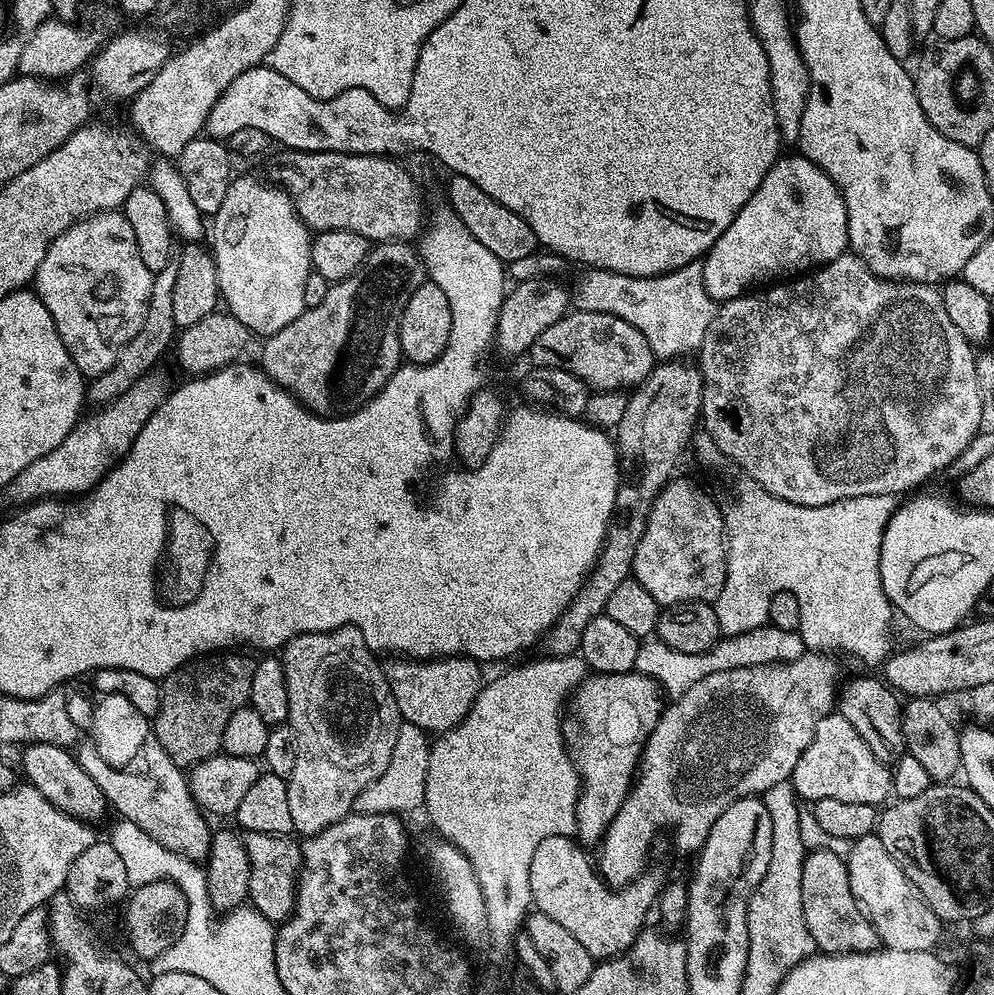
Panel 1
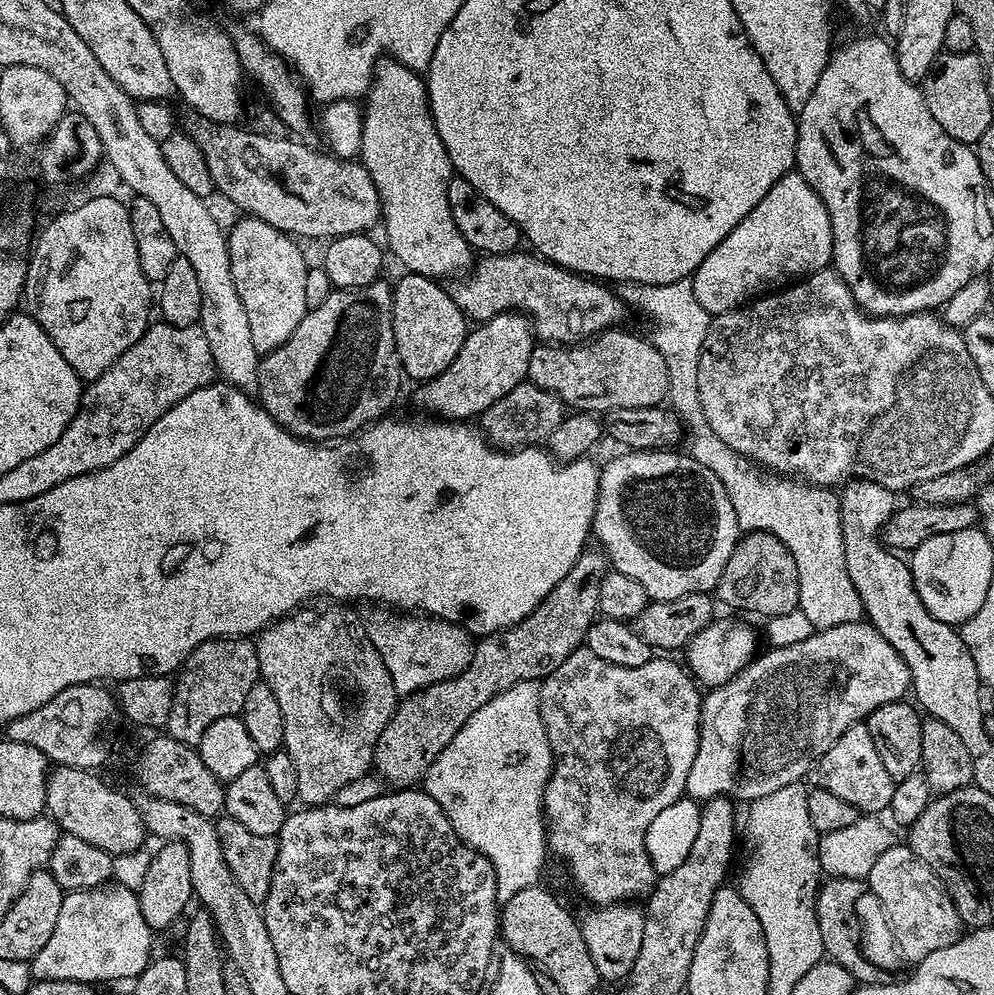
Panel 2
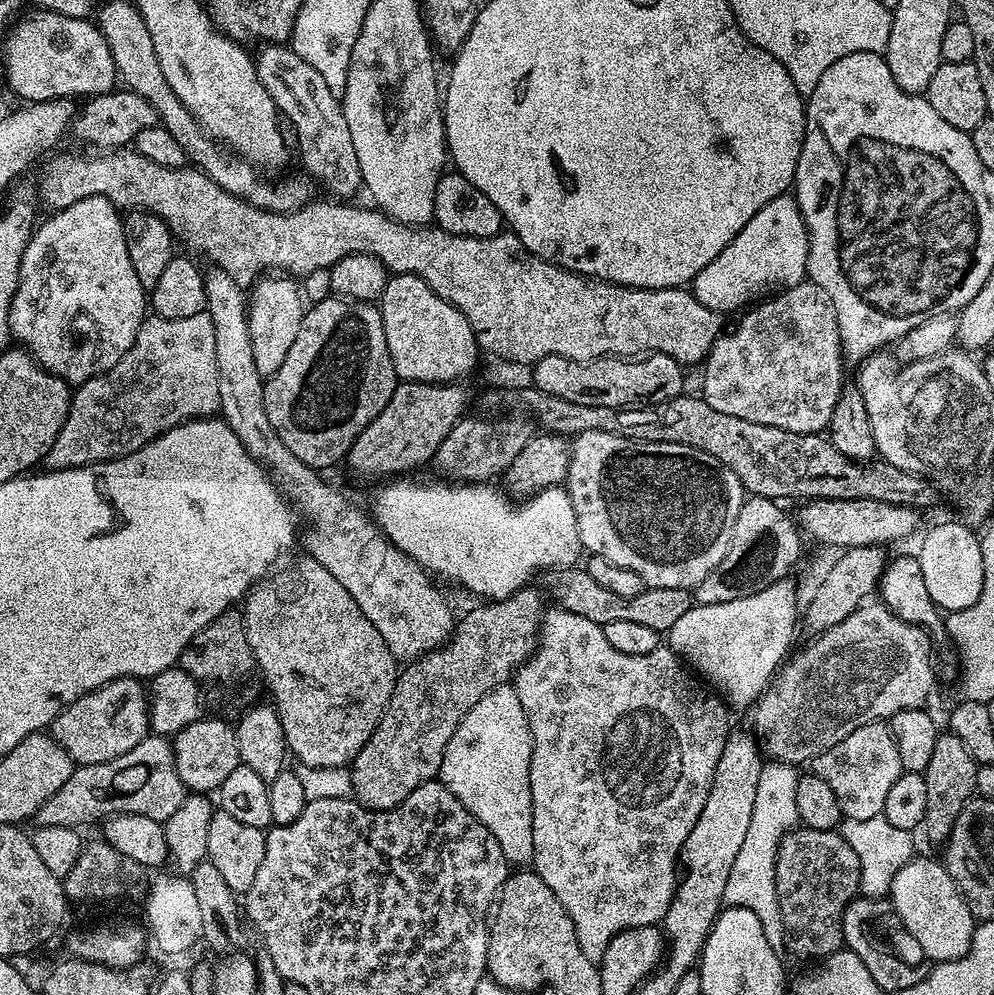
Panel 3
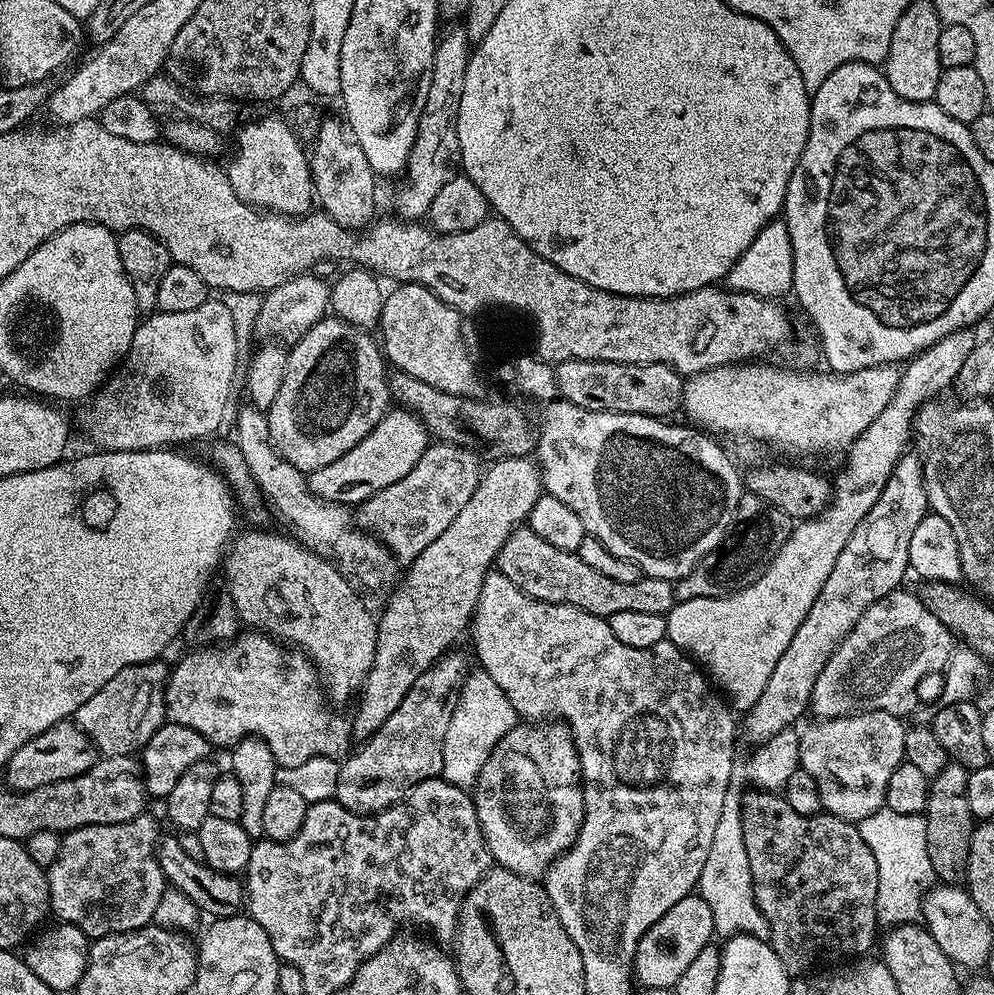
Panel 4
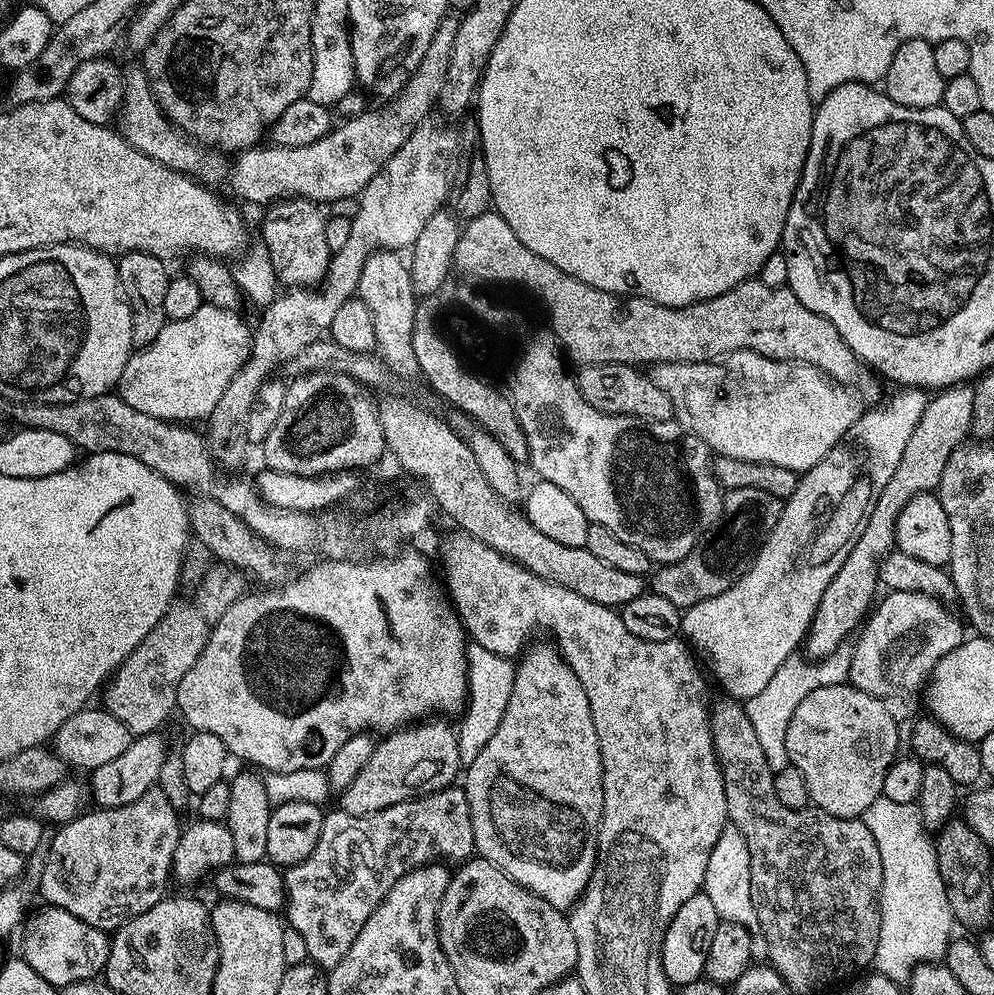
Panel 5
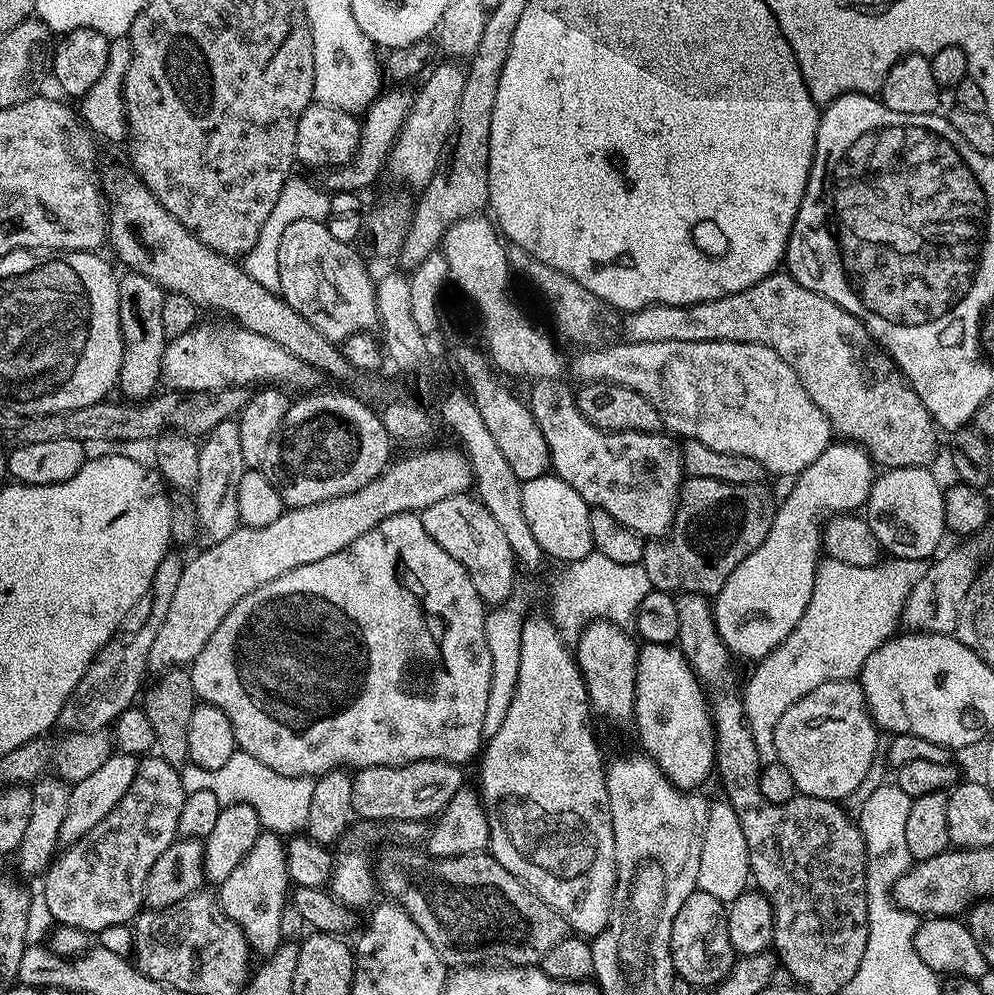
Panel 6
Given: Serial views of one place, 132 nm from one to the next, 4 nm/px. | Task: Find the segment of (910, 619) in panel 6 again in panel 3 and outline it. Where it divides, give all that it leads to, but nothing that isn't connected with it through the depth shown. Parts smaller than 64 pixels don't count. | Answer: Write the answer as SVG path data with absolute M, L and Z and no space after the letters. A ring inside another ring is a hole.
M865 602L859 608L854 610L854 614L850 614L850 618L842 618L842 622L838 622L838 626L830 626L830 630L819 633L804 649L793 651L790 658L785 659L782 667L777 671L774 677L774 683L765 691L751 709L752 722L756 726L755 733L762 741L762 748L765 753L773 761L790 764L793 766L801 766L807 762L815 761L826 750L830 750L834 746L838 746L838 742L842 742L842 738L846 738L850 734L854 734L854 730L858 730L867 724L875 724L877 722L887 721L894 714L898 714L902 710L910 710L911 708L924 708L927 705L928 695L932 692L932 683L936 680L936 672L932 669L932 643L933 637L925 632L923 627L918 624L898 618L898 614L894 614L887 608L883 602Z

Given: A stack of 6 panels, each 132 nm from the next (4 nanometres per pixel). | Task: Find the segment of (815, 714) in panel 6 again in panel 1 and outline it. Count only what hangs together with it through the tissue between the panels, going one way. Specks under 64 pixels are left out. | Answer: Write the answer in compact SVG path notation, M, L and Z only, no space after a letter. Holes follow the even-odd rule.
M838 714L824 716L822 722L818 722L818 730L814 730L810 746L806 746L802 758L798 758L798 766L794 766L790 783L804 802L838 798L841 802L866 802L880 806L892 796L889 765L874 758L874 750L862 742L862 734L858 734L858 730Z

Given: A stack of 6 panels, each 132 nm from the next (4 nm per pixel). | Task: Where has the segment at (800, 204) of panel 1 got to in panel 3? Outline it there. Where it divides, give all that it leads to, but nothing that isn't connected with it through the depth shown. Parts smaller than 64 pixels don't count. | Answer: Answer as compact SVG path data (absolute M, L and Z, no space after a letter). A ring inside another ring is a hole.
M785 194L766 202L766 206L762 206L762 210L758 210L758 214L754 214L754 218L746 222L746 226L742 226L734 242L730 242L730 246L726 246L726 250L722 250L722 254L718 254L718 258L714 258L714 262L710 262L710 266L706 266L706 270L699 272L692 280L690 291L698 302L702 302L702 306L710 310L721 314L736 311L739 313L759 301L767 300L769 296L775 296L778 292L785 292L787 288L805 283L807 275L808 231L806 222L802 218L802 210L798 206L795 195Z

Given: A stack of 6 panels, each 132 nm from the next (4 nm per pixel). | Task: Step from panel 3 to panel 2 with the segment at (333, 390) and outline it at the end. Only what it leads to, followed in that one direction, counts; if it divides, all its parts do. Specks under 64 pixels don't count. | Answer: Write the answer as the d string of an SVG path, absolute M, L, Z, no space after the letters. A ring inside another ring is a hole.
M381 278L370 286L332 291L322 306L308 309L302 322L298 322L298 330L294 330L278 350L261 355L256 375L258 403L274 422L300 440L335 442L354 436L360 429L375 424L395 402L400 392L402 369L392 325L393 285L386 280Z

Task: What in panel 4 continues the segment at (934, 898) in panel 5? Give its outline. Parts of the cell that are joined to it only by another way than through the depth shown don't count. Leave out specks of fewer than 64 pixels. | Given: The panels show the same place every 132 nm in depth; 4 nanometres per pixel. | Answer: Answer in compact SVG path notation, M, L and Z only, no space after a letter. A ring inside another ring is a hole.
M879 808L858 824L866 846L878 862L876 918L881 925L915 924L921 919L924 898L933 887L936 875L926 854L926 822L921 814L898 814L898 810Z

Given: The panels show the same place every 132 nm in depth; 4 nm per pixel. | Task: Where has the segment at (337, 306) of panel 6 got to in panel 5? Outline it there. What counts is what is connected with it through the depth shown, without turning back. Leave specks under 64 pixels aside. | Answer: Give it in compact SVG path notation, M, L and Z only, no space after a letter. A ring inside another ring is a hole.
M285 198L273 203L264 216L260 232L262 242L268 251L270 262L276 271L277 281L285 289L311 288L324 280L333 252L327 248L325 217L313 201L299 198Z

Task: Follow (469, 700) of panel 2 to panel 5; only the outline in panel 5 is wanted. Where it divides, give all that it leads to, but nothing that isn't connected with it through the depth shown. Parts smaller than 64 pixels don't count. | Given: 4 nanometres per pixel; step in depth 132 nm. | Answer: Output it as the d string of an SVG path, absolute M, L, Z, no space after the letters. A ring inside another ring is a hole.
M440 720L434 721L433 724L428 723L420 722L415 726L405 726L397 731L387 733L377 743L374 755L370 757L370 762L366 762L366 766L362 766L358 778L354 778L354 782L350 782L350 786L346 786L346 790L339 793L339 807L343 812L351 816L369 816L378 810L398 806L398 802L415 800L417 796L429 796L431 792L453 787L455 780L452 779L456 775L457 779L462 772L460 751L456 741L457 729L453 725L451 728L450 725L443 724Z

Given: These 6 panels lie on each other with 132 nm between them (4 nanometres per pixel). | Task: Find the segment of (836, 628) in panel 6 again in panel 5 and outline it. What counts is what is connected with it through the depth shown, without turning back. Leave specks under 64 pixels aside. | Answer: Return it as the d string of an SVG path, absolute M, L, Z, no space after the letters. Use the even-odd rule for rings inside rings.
M844 646L834 654L815 662L809 662L803 655L793 654L790 658L786 658L786 662L782 662L782 666L778 666L774 678L770 678L769 684L760 693L754 694L754 698L743 701L746 714L750 718L750 726L754 726L754 731L758 734L758 743L762 745L762 751L766 753L768 765L773 773L782 770L789 763L786 754L786 726L790 726L790 718L794 718L798 702L802 702L806 694L822 686L845 683L848 680L851 657L851 651Z

